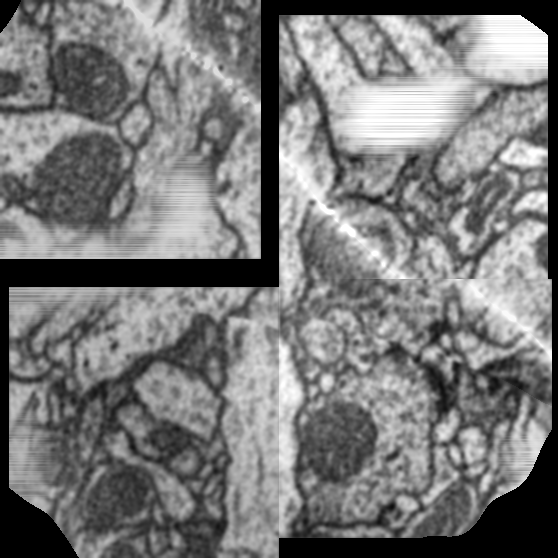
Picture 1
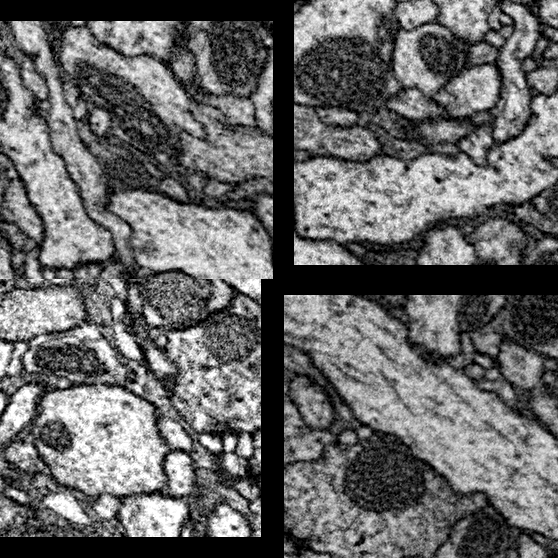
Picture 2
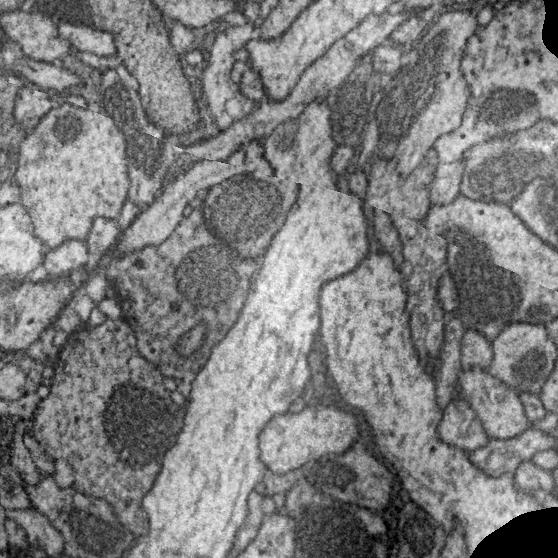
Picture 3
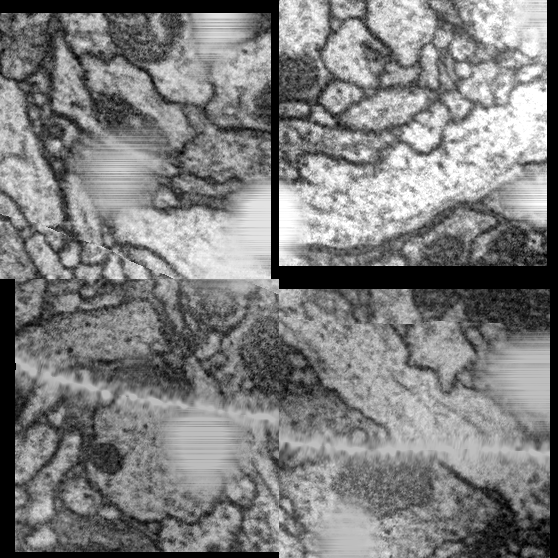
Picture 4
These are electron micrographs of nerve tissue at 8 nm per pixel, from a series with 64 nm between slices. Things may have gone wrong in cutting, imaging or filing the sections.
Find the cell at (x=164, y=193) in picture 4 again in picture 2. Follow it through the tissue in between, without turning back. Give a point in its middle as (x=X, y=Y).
(x=171, y=187)

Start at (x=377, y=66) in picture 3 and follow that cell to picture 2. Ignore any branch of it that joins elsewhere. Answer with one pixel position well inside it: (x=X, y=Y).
(x=99, y=119)

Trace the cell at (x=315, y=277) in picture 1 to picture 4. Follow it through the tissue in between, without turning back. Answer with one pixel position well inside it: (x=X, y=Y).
(x=218, y=291)

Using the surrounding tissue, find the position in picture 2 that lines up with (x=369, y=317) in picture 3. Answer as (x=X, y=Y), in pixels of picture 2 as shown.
(x=345, y=198)

